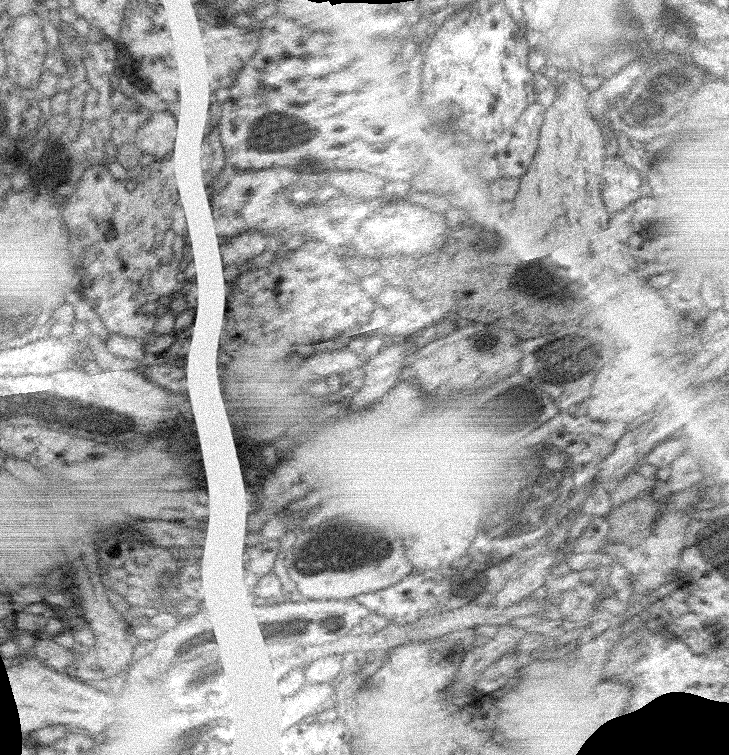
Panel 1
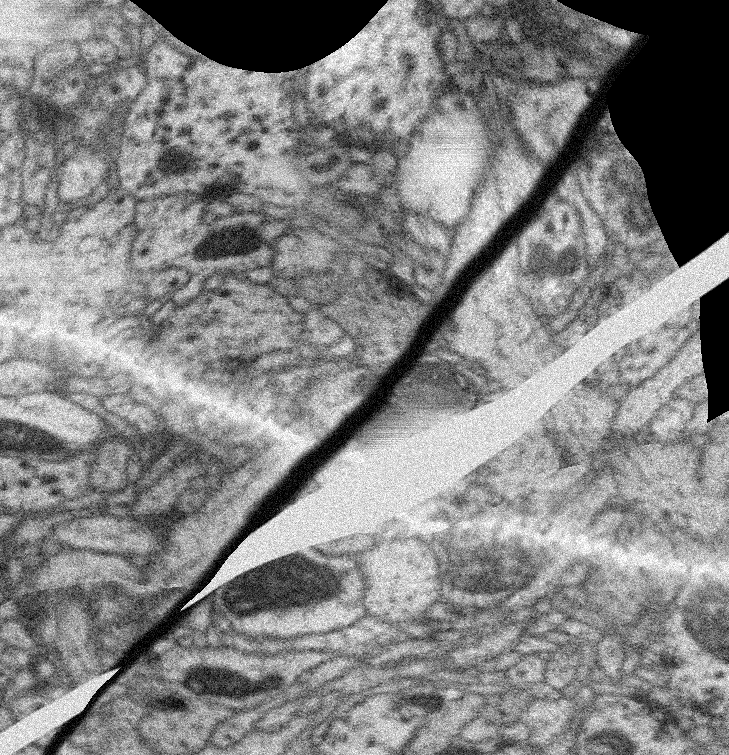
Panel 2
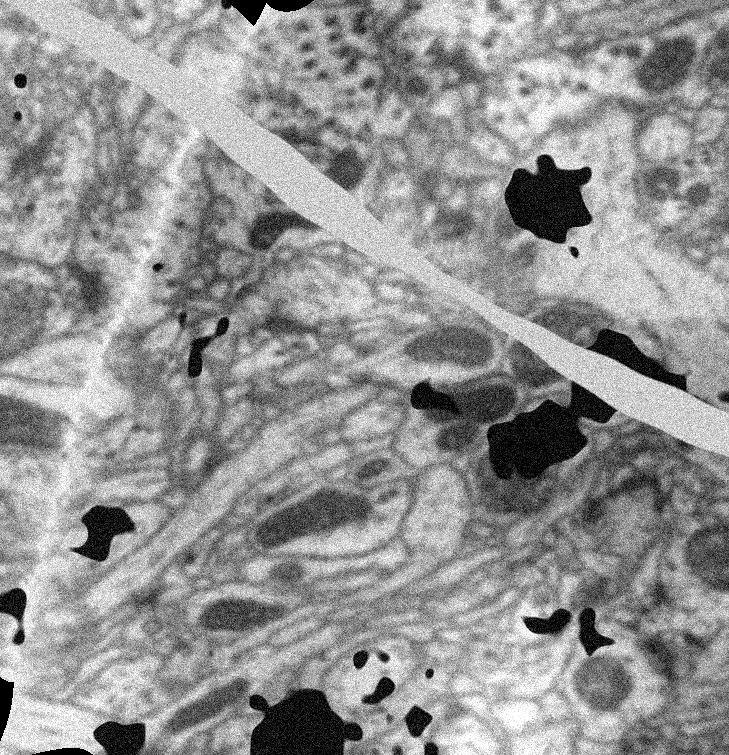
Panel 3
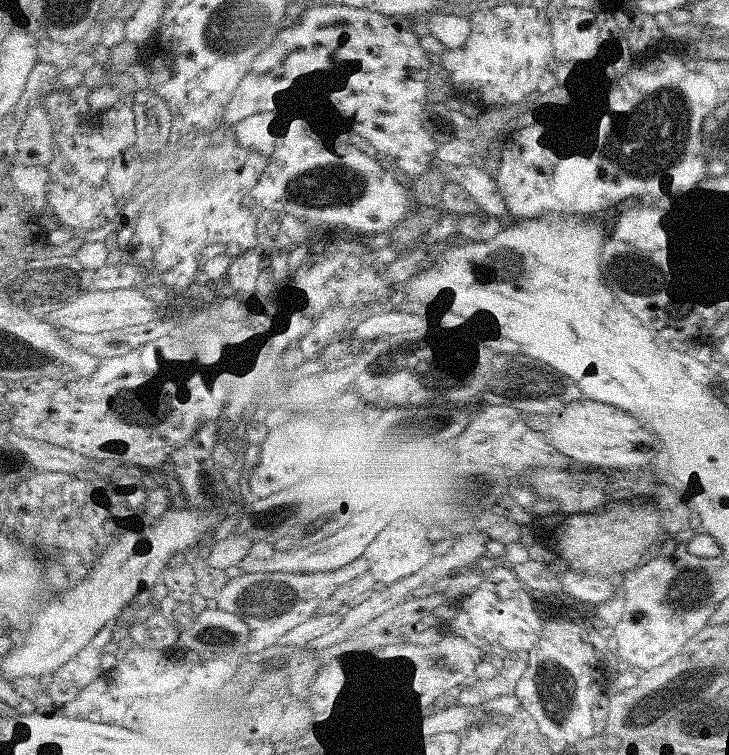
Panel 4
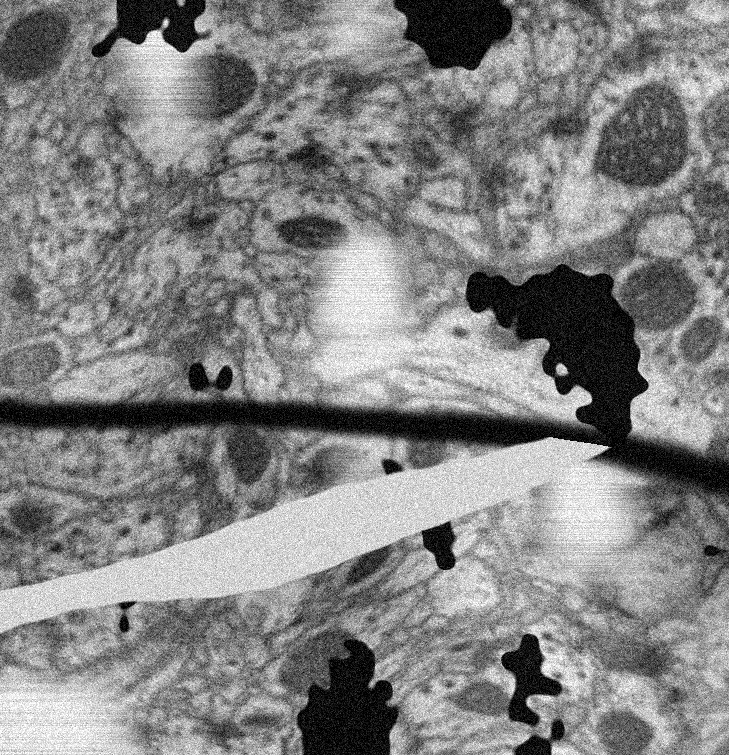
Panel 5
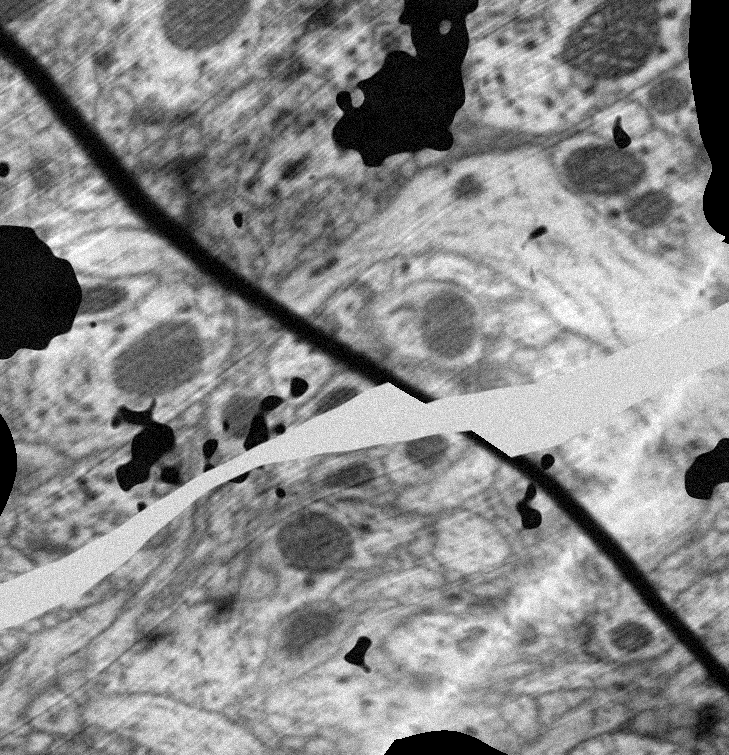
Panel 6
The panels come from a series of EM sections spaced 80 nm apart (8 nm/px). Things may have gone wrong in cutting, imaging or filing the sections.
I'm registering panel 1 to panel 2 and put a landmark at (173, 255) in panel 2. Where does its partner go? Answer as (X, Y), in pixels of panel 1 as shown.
(257, 225)

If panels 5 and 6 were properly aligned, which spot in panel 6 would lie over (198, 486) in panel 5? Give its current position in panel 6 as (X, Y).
(191, 438)

